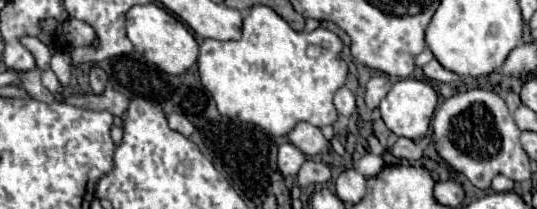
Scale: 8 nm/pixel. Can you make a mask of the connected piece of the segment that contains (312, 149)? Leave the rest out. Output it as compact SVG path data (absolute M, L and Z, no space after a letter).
M306 122L296 124L296 128L288 134L290 142L300 148L306 156L318 156L318 154L326 154L330 150L328 140L322 136L322 132Z

